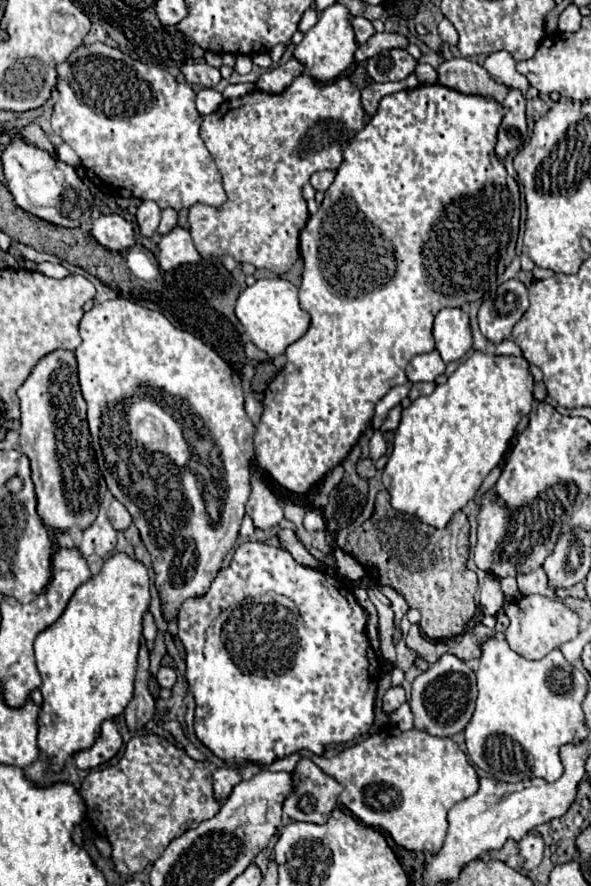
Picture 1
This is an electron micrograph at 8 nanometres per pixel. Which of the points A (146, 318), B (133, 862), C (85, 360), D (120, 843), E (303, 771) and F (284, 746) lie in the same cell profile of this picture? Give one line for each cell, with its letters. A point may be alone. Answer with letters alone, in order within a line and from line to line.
A C
B D
E
F

